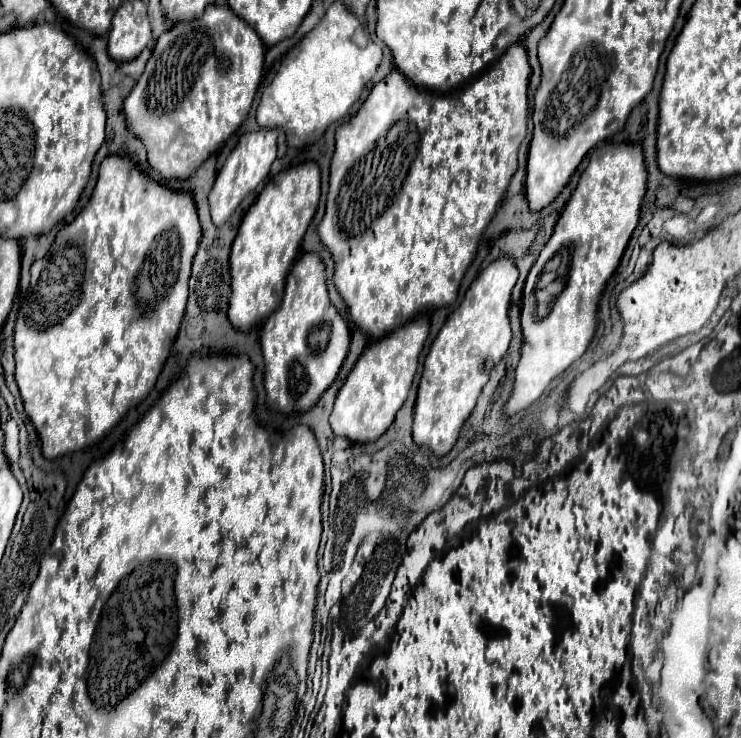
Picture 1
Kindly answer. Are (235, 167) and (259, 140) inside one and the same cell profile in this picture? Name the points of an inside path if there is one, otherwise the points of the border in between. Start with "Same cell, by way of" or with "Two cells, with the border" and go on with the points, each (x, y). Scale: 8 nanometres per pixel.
Same cell, by way of (235, 157), (248, 154)

